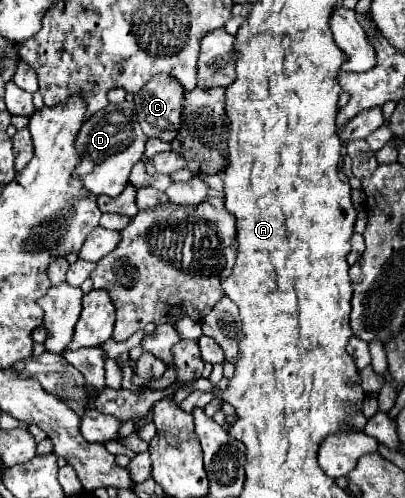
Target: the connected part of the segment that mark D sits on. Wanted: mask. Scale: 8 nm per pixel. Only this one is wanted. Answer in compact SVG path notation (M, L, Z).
M123 101L117 105L109 103L105 109L95 113L89 121L85 121L77 133L75 149L79 153L81 163L77 165L73 177L79 179L83 187L95 197L99 195L117 197L129 183L131 167L143 159L145 141L147 141L147 135L143 135L141 127L135 121L133 103L129 101Z

